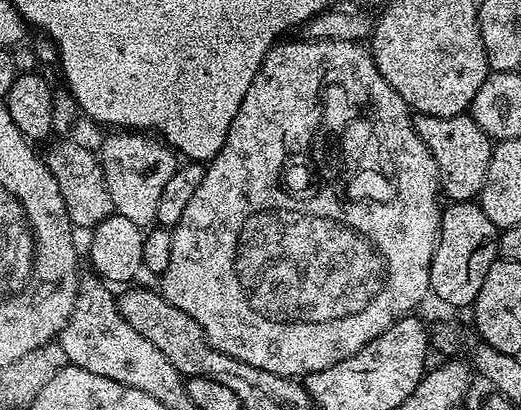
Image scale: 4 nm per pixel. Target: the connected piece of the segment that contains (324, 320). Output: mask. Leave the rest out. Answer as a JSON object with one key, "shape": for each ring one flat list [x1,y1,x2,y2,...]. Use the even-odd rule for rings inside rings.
{"shape":[[290,39,279,40,278,44,273,45,268,51,264,63,260,63,260,67,256,71,256,79,252,79,252,83,248,87,248,95,244,95,244,103,240,103,240,111,236,111,236,119,232,119,232,123,228,127,228,139,224,139,224,147,220,147,220,151,205,166,206,174,204,179,200,179,200,187,196,187,196,195,192,195,192,199,189,201,180,223,173,226,172,263,168,263,168,267,160,275,160,281,162,281,160,292,165,301,172,303,172,307,180,307,180,311,192,315,192,319,196,319,196,323,200,323,200,327,212,347,216,347,220,351,224,351,252,367,260,367,260,371,272,371,276,375,302,379,309,374,324,371,328,367,332,367,336,363,356,355,356,351,360,351,369,341,379,337,398,318,413,314,415,312,414,308,425,297,428,297,430,293,432,255,438,242,438,223,440,220,438,197,440,198,440,186,438,183,436,159,432,159,432,151,428,151,424,139,420,139,420,135,416,131,410,106,404,103,404,99,400,99,400,95,396,95,396,91,392,91,392,87,386,82,384,75,380,75,373,57,370,56,369,48,353,41,286,40]]}

